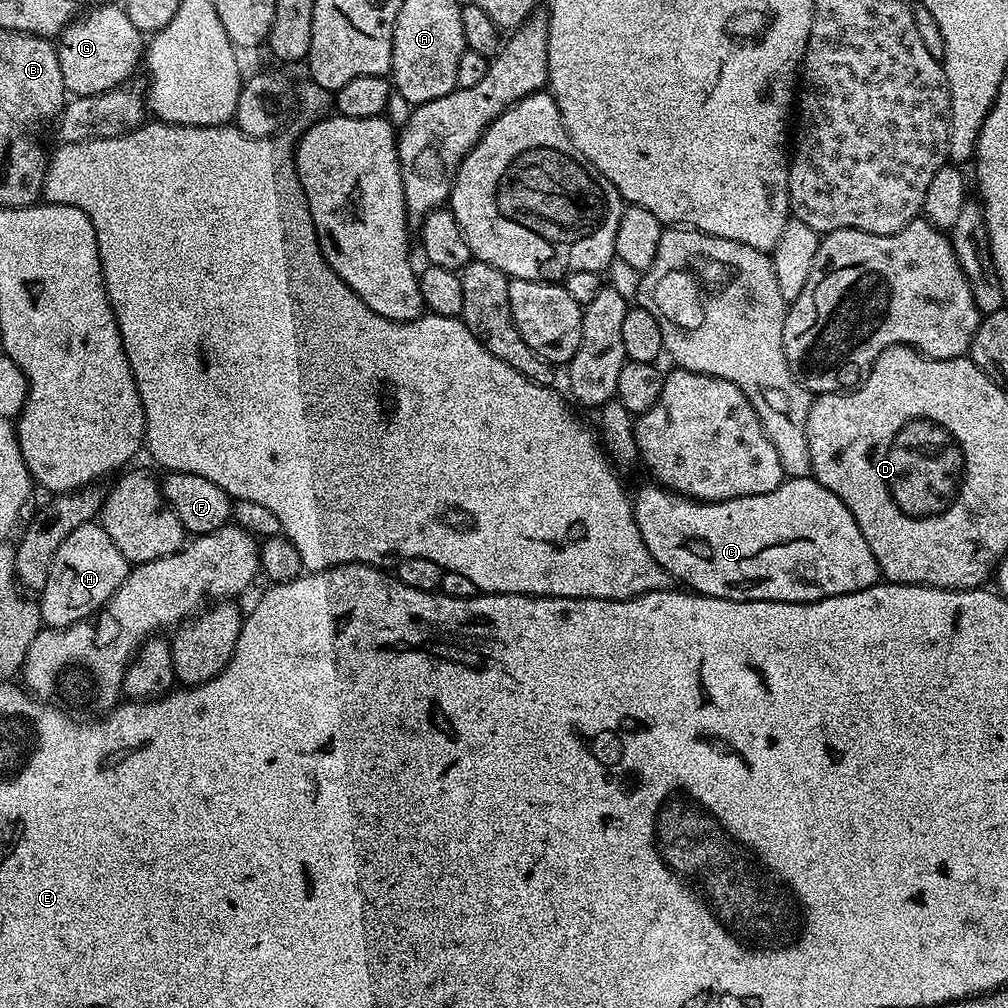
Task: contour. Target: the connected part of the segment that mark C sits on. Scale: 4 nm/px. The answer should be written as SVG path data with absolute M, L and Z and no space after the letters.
M808 476L785 479L784 483L779 484L770 494L754 494L746 498L711 502L690 500L686 496L681 496L679 492L669 492L667 488L662 488L655 482L648 482L645 488L637 490L636 496L634 492L632 513L638 530L642 534L642 542L646 542L646 550L650 550L654 562L658 562L658 566L662 566L662 570L666 570L673 581L681 580L685 584L681 584L685 589L702 596L727 600L781 600L791 604L809 604L822 598L866 590L872 584L877 583L882 576L874 554L870 554L870 546L862 530L858 530L858 522L854 522L854 514L850 514L850 510L846 510L844 503L834 494L830 494L826 486L822 486L816 479Z

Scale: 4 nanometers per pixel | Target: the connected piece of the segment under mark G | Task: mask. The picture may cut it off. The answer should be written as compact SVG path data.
M100 4L97 8L92 8L88 13L77 15L76 19L70 21L65 26L63 32L58 37L56 53L58 54L58 66L62 66L62 82L65 89L73 97L102 95L112 88L119 88L121 85L129 83L137 74L136 67L141 67L142 57L146 52L145 33L130 22L130 18L125 14L123 7L116 4Z

